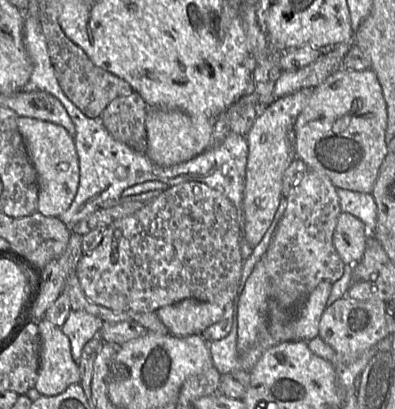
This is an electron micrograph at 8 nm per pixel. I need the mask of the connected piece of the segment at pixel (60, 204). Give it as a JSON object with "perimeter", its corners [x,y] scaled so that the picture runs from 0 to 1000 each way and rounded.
{"perimeter":[[[48,286],[43,306],[71,384],[94,423],[91,518],[116,531],[147,533],[177,506],[200,452],[200,394],[187,333],[152,306],[89,289]]]}

